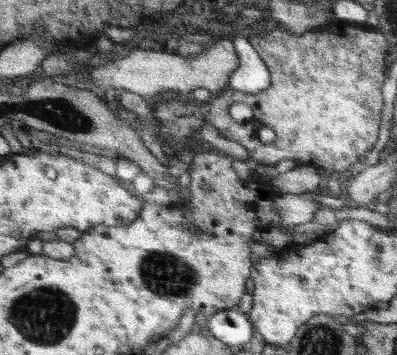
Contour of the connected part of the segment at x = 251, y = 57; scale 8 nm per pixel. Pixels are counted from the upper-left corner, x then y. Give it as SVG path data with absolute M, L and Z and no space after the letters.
M237 36L232 43L235 45L239 61L229 76L229 87L250 94L264 92L270 86L270 71L267 64L249 44L248 39Z

